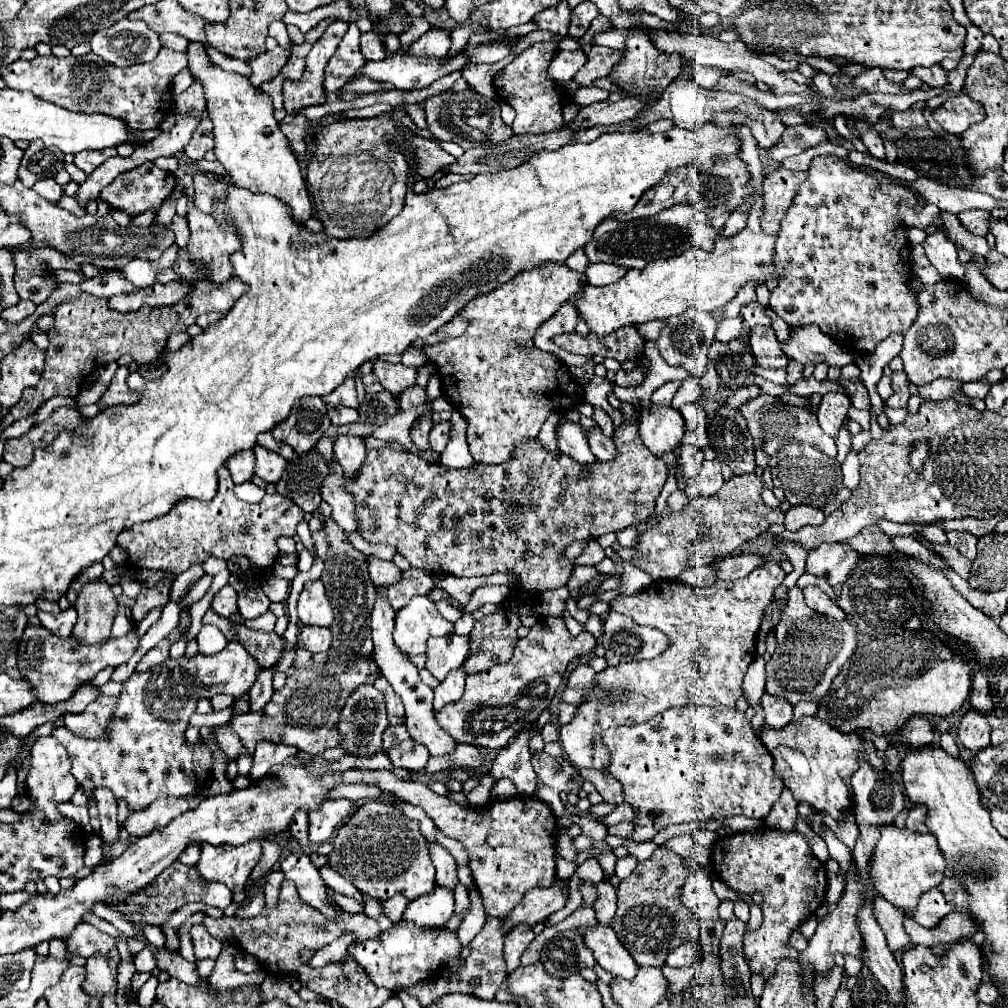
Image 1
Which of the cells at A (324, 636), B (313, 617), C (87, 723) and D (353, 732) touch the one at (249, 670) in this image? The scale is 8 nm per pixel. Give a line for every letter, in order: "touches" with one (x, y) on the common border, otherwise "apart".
A: apart
B: apart
C: touches (95, 738)
D: apart

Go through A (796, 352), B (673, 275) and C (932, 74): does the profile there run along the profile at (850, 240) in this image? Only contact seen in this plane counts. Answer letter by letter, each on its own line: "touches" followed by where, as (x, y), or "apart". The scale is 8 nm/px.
A: touches (826, 334)
B: touches (773, 261)
C: apart

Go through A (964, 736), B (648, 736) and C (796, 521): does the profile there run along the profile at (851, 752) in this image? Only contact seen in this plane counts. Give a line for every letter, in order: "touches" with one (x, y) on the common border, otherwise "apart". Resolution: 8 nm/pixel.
A: apart
B: touches (773, 762)
C: apart

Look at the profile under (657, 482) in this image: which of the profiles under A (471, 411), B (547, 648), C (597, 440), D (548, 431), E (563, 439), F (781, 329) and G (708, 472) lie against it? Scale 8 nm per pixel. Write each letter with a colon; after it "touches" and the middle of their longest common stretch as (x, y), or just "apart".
A: touches (510, 455)
B: touches (496, 664)
C: touches (615, 452)
D: touches (544, 446)
E: touches (574, 459)
F: apart
G: apart

